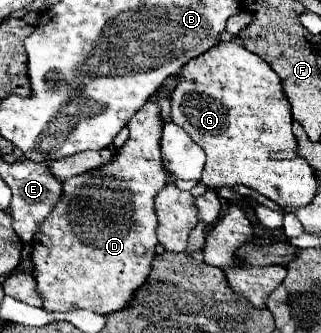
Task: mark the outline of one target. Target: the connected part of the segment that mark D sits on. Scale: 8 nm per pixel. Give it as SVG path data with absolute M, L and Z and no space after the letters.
M147 101L147 105L143 105L133 119L127 123L127 129L131 133L131 137L127 139L127 143L123 147L115 149L115 159L111 159L111 163L105 163L103 167L97 167L95 171L87 171L83 175L71 177L63 181L63 193L59 203L55 205L55 209L45 217L45 221L39 225L39 229L35 231L35 241L45 245L49 249L49 253L33 253L33 265L35 265L35 279L37 279L37 291L39 295L45 299L43 309L47 311L73 311L73 309L93 309L95 313L115 313L121 311L123 307L129 307L135 291L145 283L149 271L151 271L151 261L155 257L155 245L157 241L157 213L155 213L155 195L167 185L167 173L161 167L161 151L159 151L159 135L163 129L163 121L161 121L161 113L159 113L159 105Z

